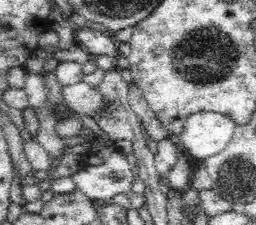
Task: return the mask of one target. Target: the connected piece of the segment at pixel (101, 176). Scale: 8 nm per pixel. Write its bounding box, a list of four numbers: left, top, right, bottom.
[71,137,136,200]

